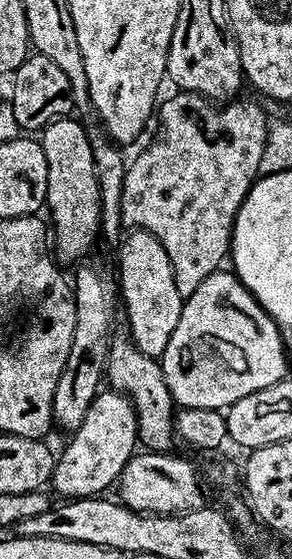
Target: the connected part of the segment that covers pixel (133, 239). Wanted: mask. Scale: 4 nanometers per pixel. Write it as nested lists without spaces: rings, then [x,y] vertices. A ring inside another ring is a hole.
[[[132,230],[129,235],[119,245],[120,286],[124,289],[124,306],[128,309],[128,326],[132,329],[130,341],[146,356],[159,359],[166,352],[166,344],[170,344],[170,336],[174,336],[174,328],[178,328],[184,299],[178,292],[166,248],[162,248],[159,240],[145,230]]]

